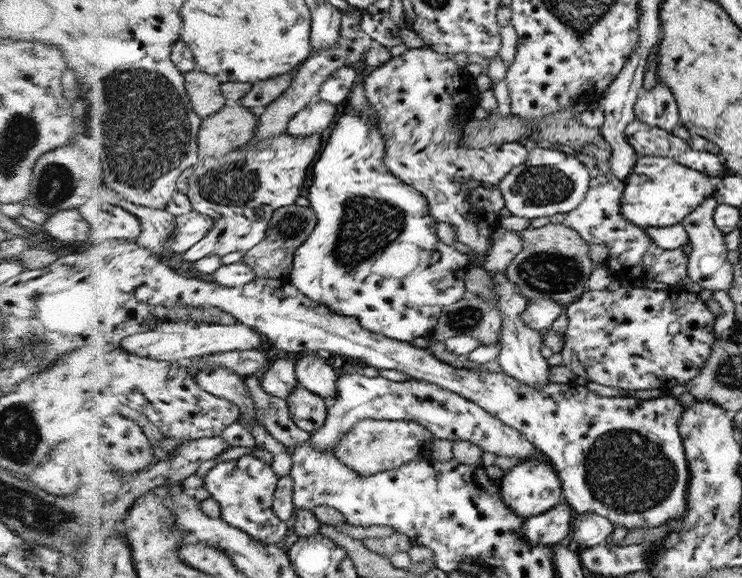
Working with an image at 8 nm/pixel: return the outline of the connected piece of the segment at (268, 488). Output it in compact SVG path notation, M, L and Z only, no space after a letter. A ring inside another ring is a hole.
M249 454L232 461L217 463L205 477L204 488L222 504L222 519L228 522L228 525L241 528L264 543L277 545L290 534L288 524L280 520L280 516L276 516L274 512L274 498L281 476L274 469L273 463L268 464L262 458Z

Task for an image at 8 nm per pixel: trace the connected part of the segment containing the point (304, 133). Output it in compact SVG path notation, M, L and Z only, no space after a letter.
M321 98L312 101L298 116L294 117L288 133L294 137L310 137L326 134L338 120L339 106Z

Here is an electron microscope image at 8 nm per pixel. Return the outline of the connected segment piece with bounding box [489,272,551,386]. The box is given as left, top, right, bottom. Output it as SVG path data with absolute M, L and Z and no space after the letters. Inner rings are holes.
M506 272L489 274L496 283L495 293L500 297L497 307L501 312L503 327L500 330L501 351L498 355L499 364L504 373L514 380L527 386L544 386L550 382L551 366L546 358L542 357L540 347L543 346L538 331L523 323L522 312L526 310L529 300L522 297L516 285L508 280Z

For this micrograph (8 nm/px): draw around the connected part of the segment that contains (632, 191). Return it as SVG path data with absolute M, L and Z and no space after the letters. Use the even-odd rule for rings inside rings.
M638 156L633 171L625 178L622 193L622 215L640 229L680 224L704 199L715 194L719 178L711 178L699 169L688 168L663 156Z

